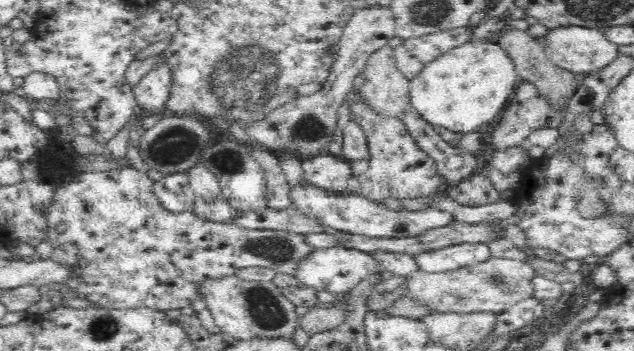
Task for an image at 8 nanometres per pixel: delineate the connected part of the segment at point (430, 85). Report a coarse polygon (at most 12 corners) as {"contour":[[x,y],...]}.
{"contour":[[495,39],[441,53],[409,79],[424,122],[485,131],[517,90]]}

